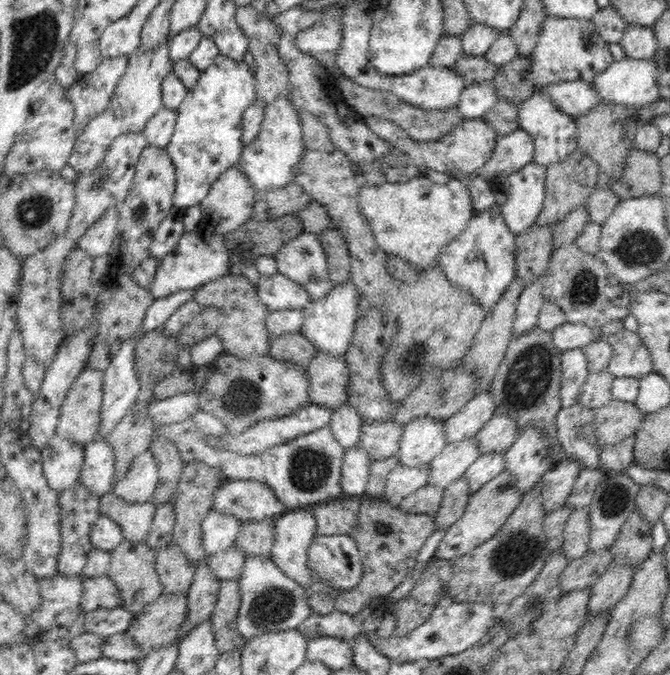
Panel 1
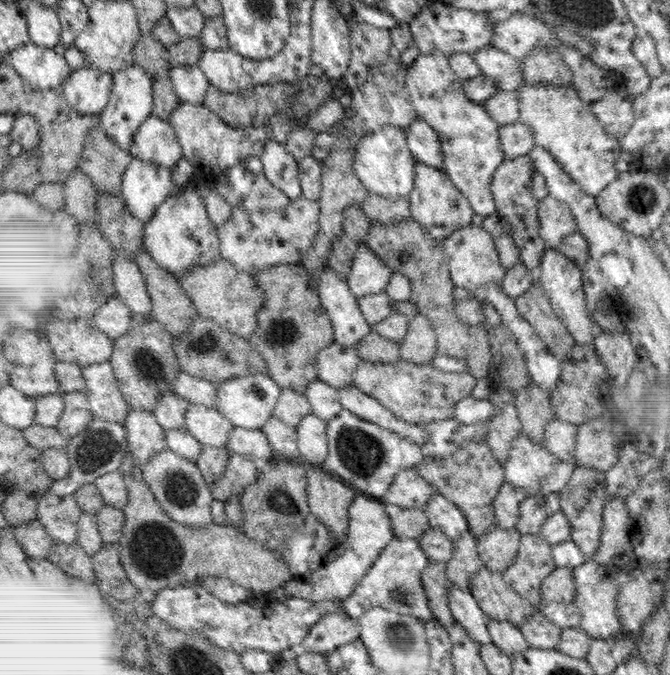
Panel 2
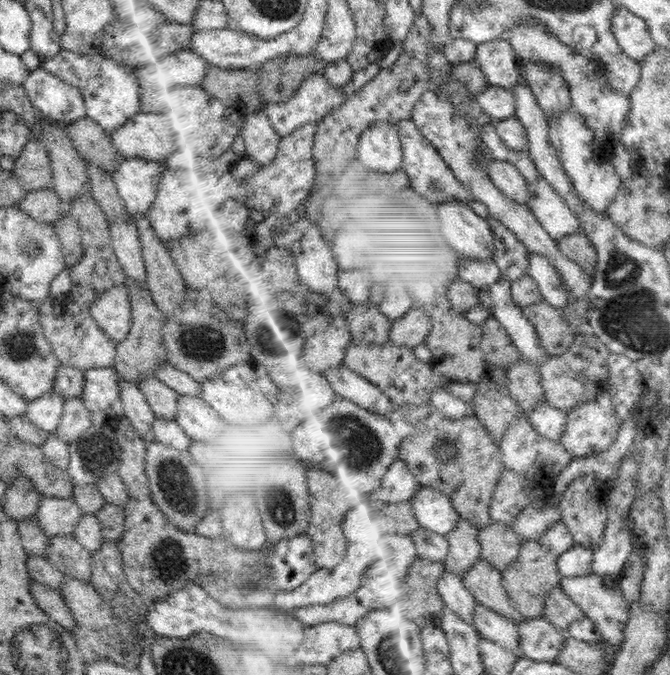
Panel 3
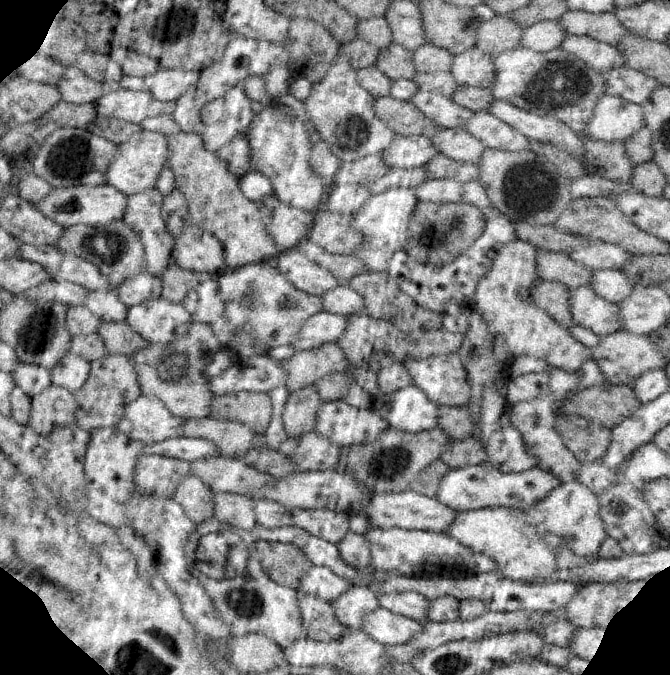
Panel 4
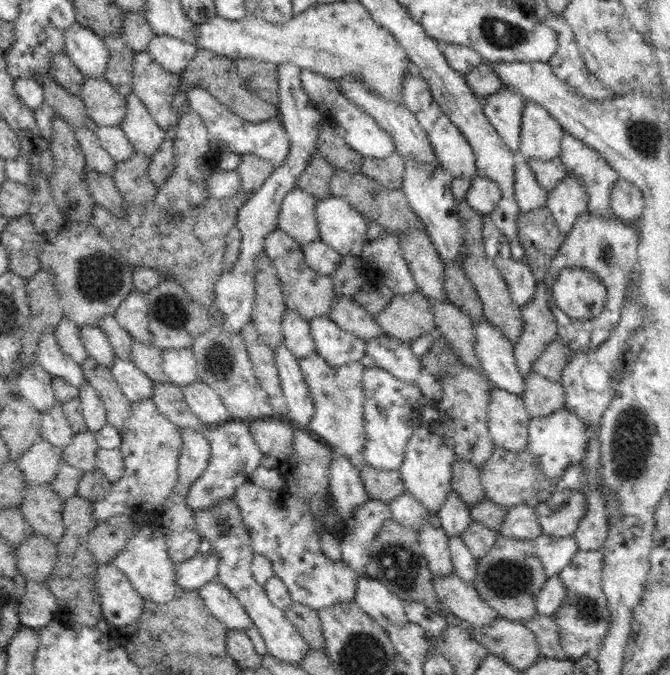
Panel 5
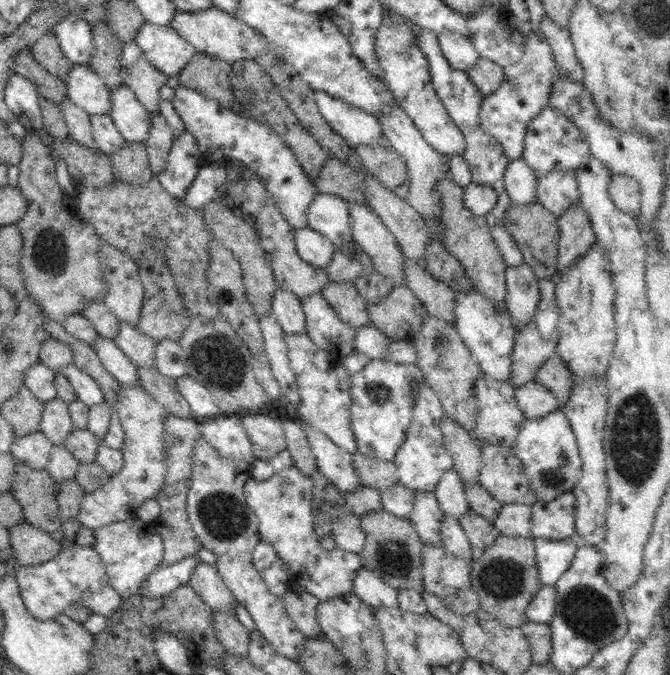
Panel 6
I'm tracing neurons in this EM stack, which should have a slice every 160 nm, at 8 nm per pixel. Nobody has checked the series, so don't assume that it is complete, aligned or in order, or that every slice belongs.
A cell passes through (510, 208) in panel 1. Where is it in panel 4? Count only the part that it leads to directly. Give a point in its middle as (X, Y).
(611, 285)

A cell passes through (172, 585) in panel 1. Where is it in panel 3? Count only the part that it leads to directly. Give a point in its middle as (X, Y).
(500, 545)

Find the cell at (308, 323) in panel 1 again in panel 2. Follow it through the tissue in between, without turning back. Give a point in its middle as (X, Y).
(350, 329)

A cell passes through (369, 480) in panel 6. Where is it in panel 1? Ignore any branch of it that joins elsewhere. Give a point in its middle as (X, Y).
(254, 540)

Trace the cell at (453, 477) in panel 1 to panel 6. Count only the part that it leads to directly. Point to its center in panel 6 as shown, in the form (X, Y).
(141, 350)

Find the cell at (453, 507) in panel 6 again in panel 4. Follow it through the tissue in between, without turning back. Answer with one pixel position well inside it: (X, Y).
(105, 305)

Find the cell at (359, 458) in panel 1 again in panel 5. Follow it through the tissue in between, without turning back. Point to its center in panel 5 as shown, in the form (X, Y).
(300, 408)

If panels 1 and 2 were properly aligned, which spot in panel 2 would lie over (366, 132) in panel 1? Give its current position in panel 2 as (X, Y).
(300, 138)

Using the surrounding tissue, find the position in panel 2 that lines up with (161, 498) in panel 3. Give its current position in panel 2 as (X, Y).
(158, 489)

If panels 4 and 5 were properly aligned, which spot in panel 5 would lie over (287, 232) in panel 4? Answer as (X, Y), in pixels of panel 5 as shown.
(282, 441)

